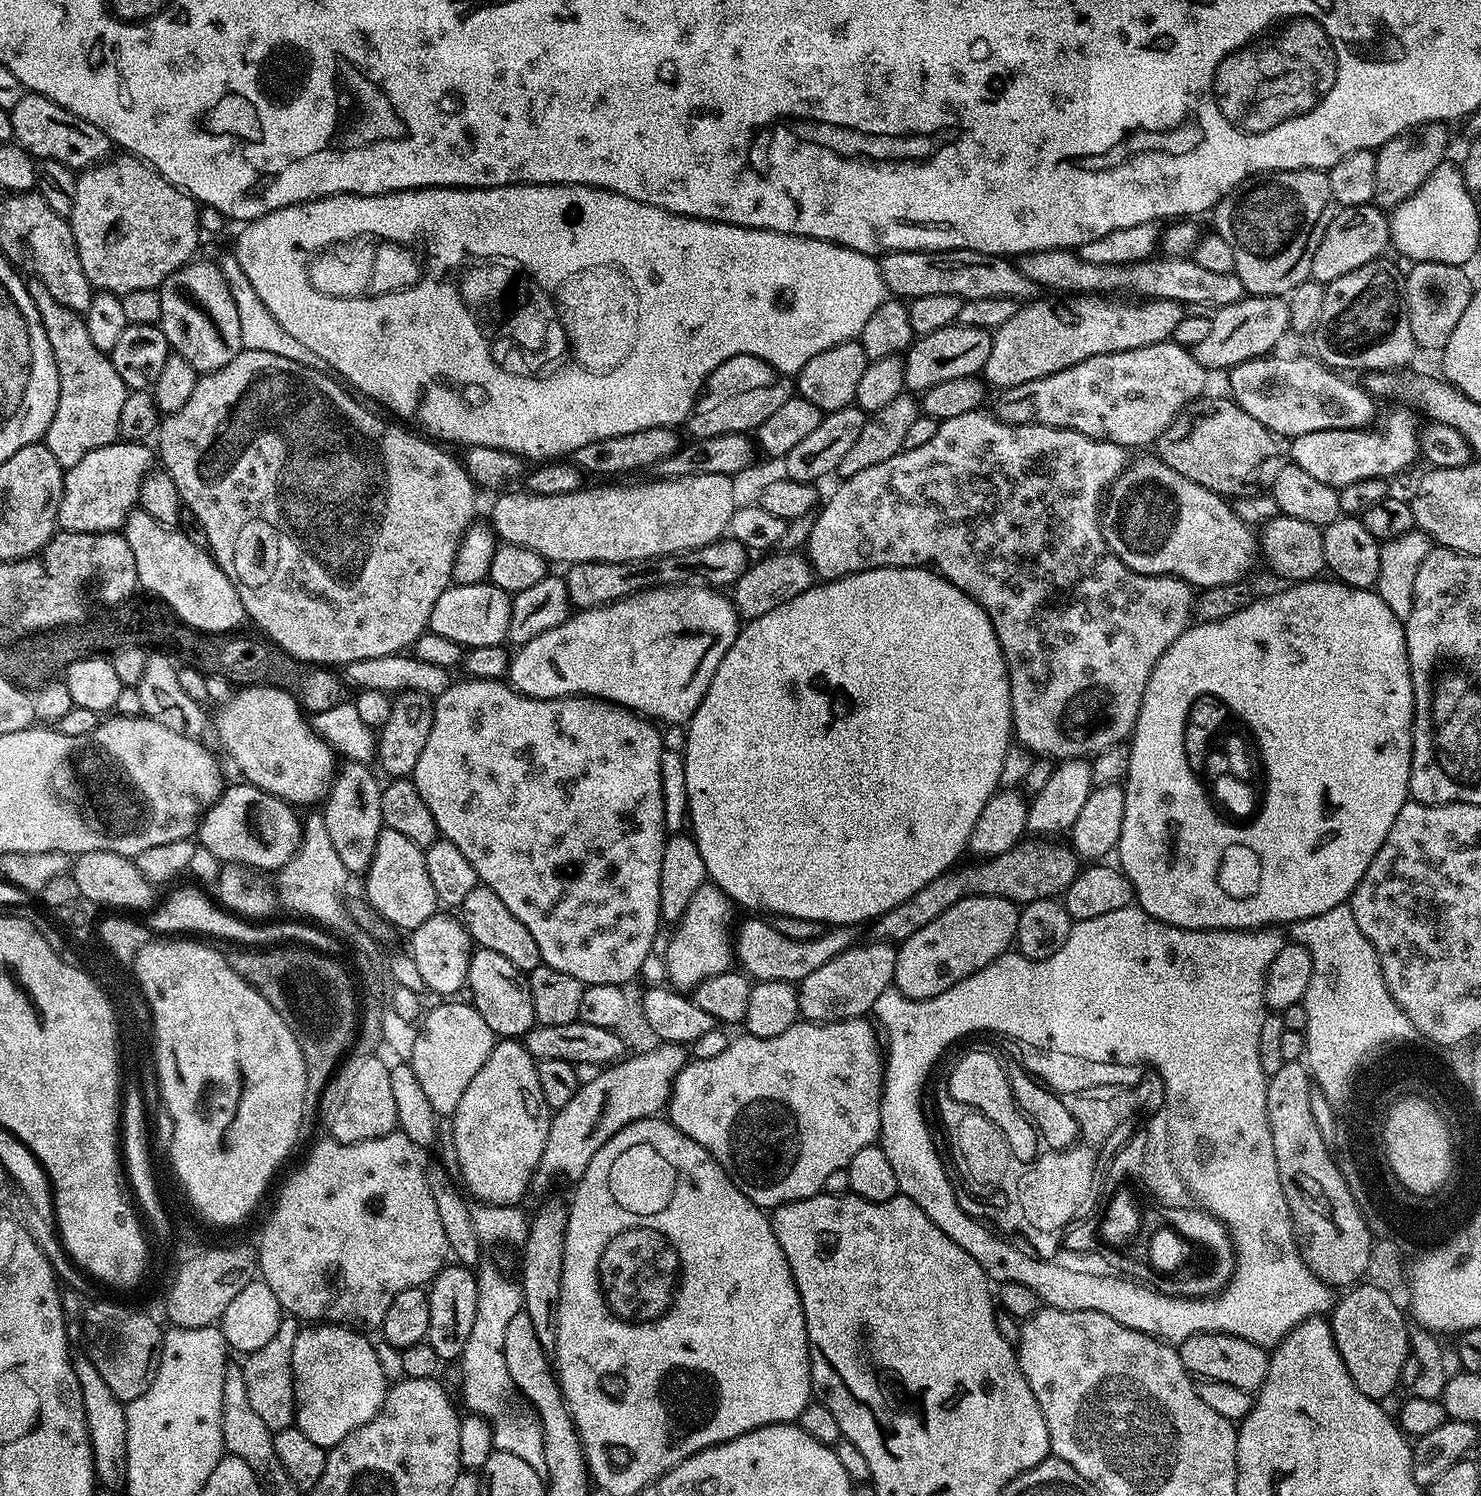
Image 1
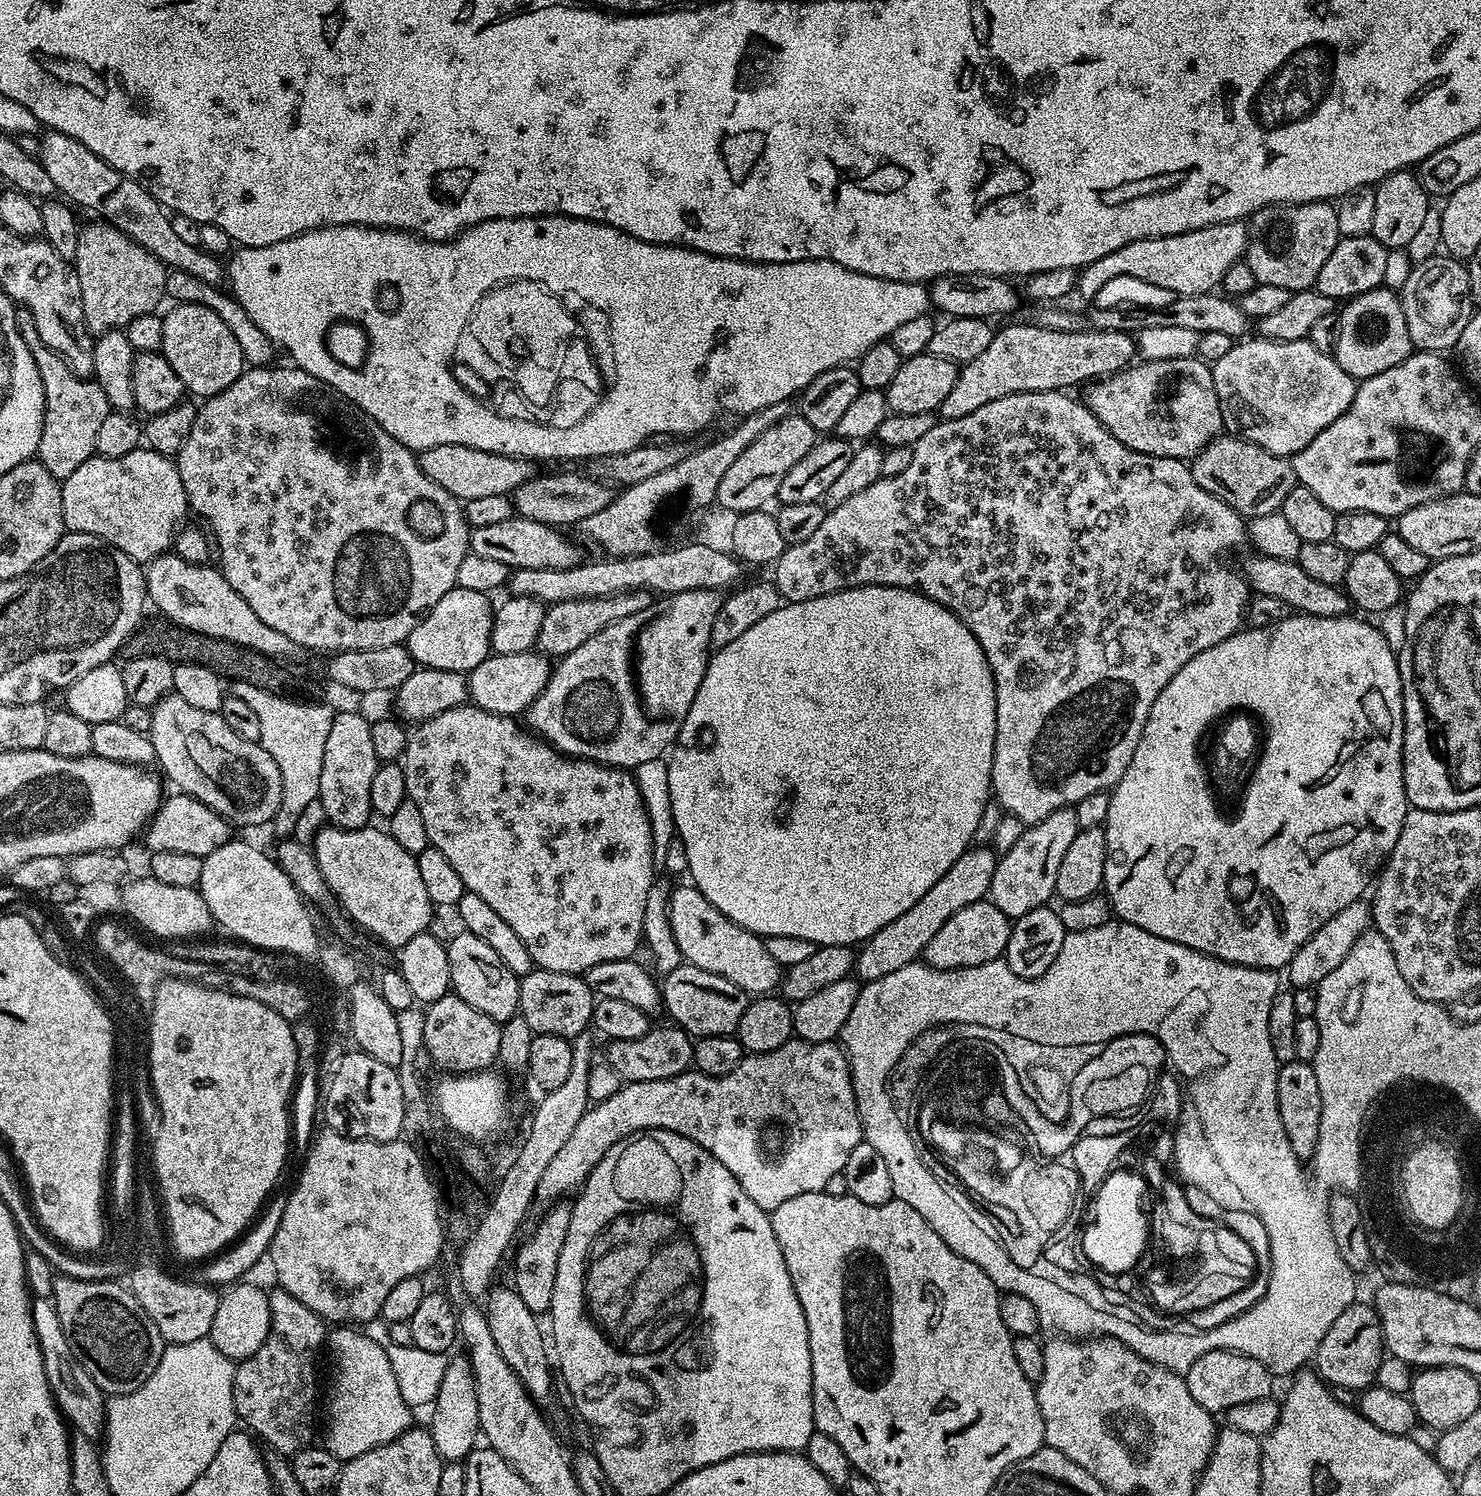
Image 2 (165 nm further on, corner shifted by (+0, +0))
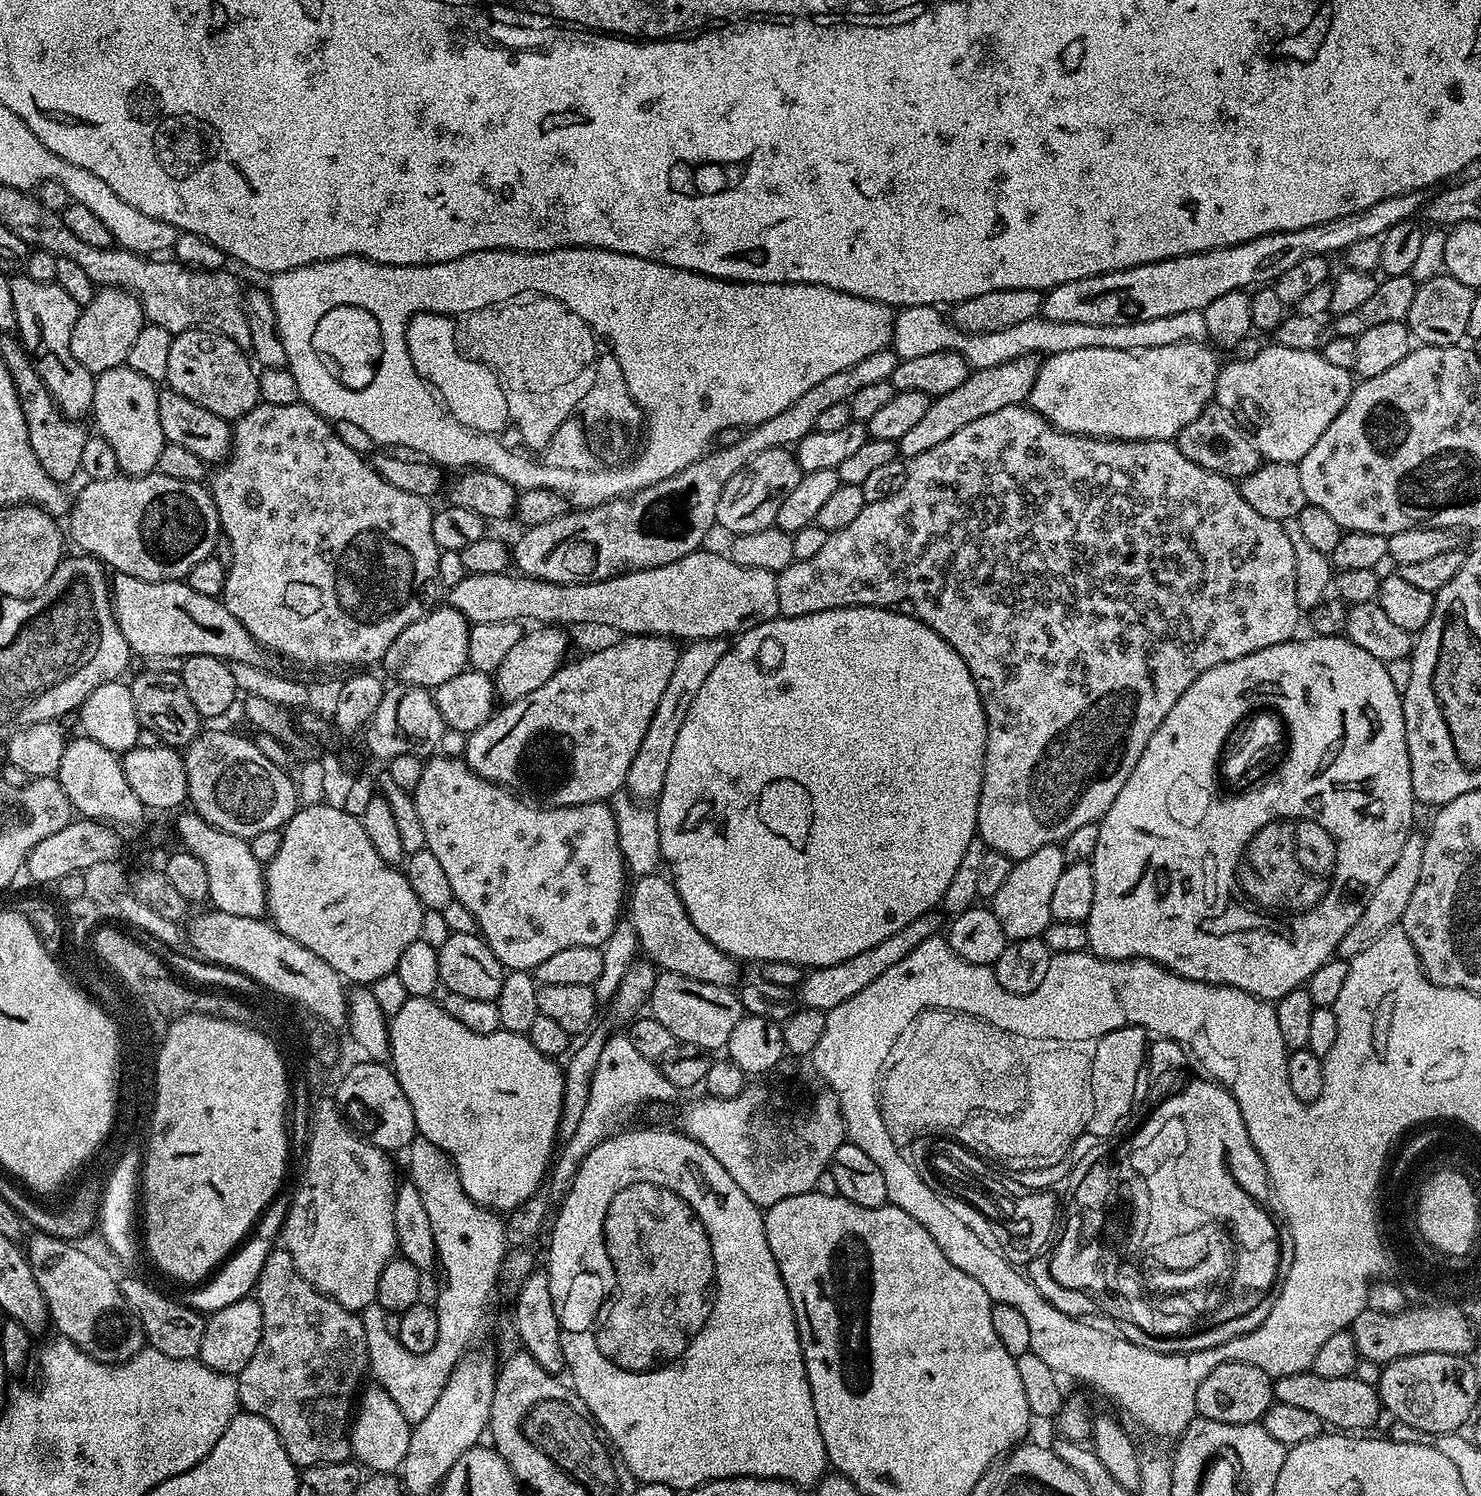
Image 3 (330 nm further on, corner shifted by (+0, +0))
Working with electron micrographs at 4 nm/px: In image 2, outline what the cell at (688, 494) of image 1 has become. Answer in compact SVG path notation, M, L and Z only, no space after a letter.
M515 515L497 525L489 525L475 528L469 533L469 549L479 555L489 559L497 559L498 562L504 562L511 569L518 568L553 568L562 570L563 568L572 568L575 564L581 563L580 548L568 536L563 536L559 527L536 522L522 515Z

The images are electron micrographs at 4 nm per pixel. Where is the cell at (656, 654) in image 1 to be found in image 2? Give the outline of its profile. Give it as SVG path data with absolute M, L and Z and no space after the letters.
M536 650L522 654L489 654L475 670L467 673L471 703L490 714L519 717L519 712L520 715L527 713L538 694L542 694L553 669L549 657Z

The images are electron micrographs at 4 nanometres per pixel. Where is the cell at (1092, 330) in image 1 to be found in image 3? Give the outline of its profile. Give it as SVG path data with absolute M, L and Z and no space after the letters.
M1039 355L1023 356L1006 362L1002 366L972 370L962 386L955 387L945 396L935 397L929 403L926 415L909 432L902 434L898 442L899 455L911 458L926 450L934 450L934 446L946 442L946 438L958 434L962 426L970 426L970 422L975 422L977 418L982 418L986 414L994 414L1006 406L1024 404L1034 386L1034 378L1038 374L1041 363Z

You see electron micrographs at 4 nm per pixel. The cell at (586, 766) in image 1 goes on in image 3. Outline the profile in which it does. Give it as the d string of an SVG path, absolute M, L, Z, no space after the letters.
M436 754L425 763L422 776L418 778L416 791L411 793L411 798L418 810L418 819L422 821L422 831L426 834L424 846L438 858L438 863L444 867L450 881L452 899L462 902L470 914L474 914L479 935L483 936L485 943L493 952L505 969L513 972L527 972L535 970L546 958L559 954L561 950L567 950L570 946L594 946L600 948L608 940L617 935L616 923L622 920L622 905L626 900L626 884L624 888L624 874L626 865L623 852L619 844L619 832L616 825L616 816L607 803L579 804L578 806L566 806L565 808L546 808L537 806L532 802L525 802L517 793L509 792L500 784L489 780L483 780L478 773L473 772L470 765L463 759L447 760L446 757Z

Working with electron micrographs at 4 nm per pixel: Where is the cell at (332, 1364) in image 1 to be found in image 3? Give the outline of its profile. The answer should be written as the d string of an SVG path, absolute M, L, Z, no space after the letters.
M371 1387L363 1389L358 1400L358 1407L354 1412L354 1419L350 1424L352 1456L369 1473L392 1474L399 1469L400 1463L406 1458L406 1450L410 1447L410 1434L413 1425L402 1414L402 1410L398 1410L394 1398L390 1398L390 1394L386 1394L384 1388Z

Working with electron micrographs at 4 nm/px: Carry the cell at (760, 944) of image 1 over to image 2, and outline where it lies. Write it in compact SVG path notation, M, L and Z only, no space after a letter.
M685 882L681 888L676 886L671 889L668 916L683 963L698 966L698 970L710 970L710 974L718 974L718 978L734 982L734 986L756 998L777 991L782 969L774 958L770 958L770 954L766 954L763 939L730 922L730 918L710 906L706 897L691 883Z

